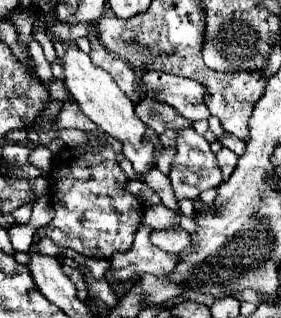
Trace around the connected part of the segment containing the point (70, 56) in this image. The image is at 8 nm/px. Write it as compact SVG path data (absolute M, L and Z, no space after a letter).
M66 40L64 42L64 56L62 56L62 68L64 68L64 82L72 94L72 98L78 102L80 110L108 136L118 138L124 144L124 156L132 162L138 176L144 176L152 164L154 164L154 148L146 140L146 124L138 116L134 116L134 104L126 98L126 94L116 86L112 76L94 66L90 56L84 54L76 42Z

